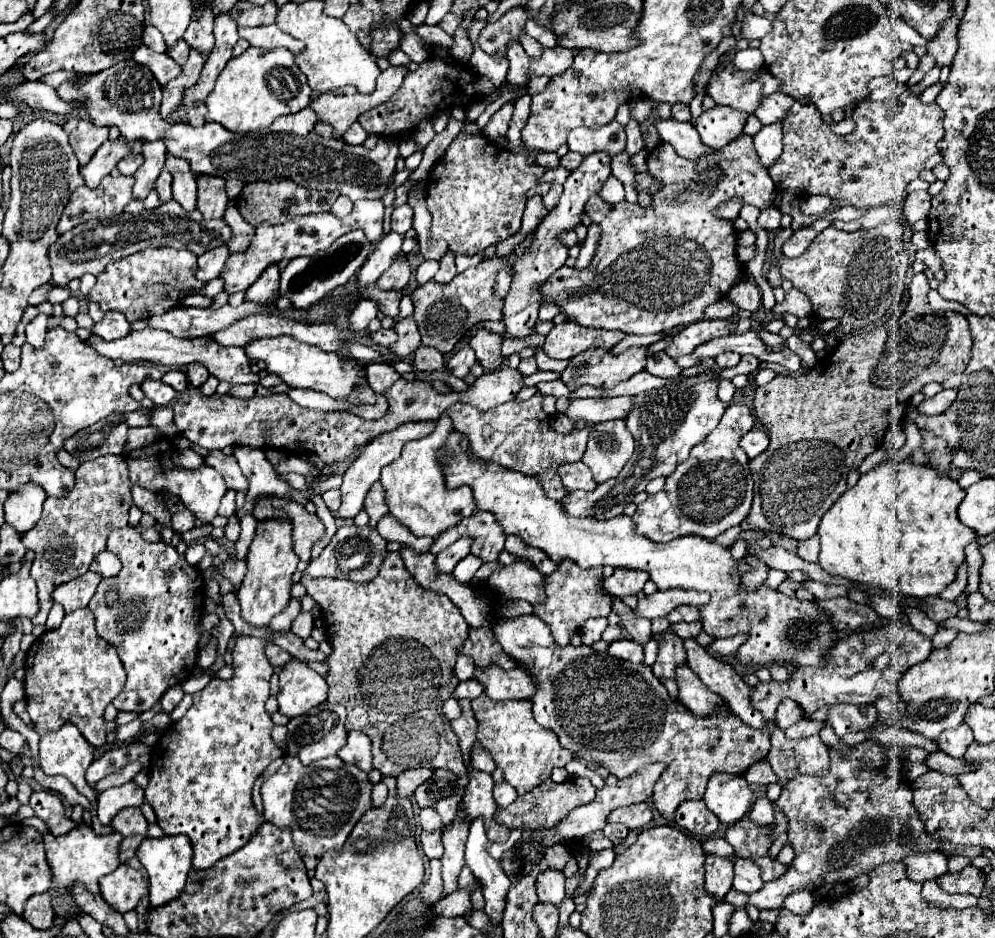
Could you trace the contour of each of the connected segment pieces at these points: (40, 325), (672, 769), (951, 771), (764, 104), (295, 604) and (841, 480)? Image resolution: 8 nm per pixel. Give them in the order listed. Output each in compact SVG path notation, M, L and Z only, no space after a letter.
M38 313L28 325L26 325L26 341L32 343L36 349L44 345L44 335L48 329L48 315Z
M534 615L500 619L494 627L494 633L504 653L508 653L522 665L528 665L528 673L538 679L538 691L532 697L534 719L546 729L552 729L563 747L570 749L580 759L586 759L588 763L602 765L604 769L608 769L610 775L618 779L628 777L642 765L658 761L666 765L666 771L654 785L652 805L670 823L674 823L674 813L680 803L688 799L702 799L712 773L724 771L742 775L750 765L766 759L770 751L772 727L764 731L748 727L730 711L730 707L726 707L726 703L722 705L722 709L708 717L692 715L692 711L688 711L682 703L676 703L668 695L666 687L652 675L652 669L648 665L628 663L608 655L606 651L598 653L588 645L558 647L552 639L550 627Z
M942 751L932 753L926 761L928 769L940 771L944 775L962 775L964 771L976 771L976 763L964 763L962 759L954 759L950 755L944 755Z
M782 93L764 95L760 101L760 107L754 111L754 115L762 121L762 125L772 125L772 123L784 121L792 103L794 103L794 99L790 95L782 95Z
M290 599L290 603L288 603L288 607L280 613L280 615L276 615L276 619L272 619L272 623L270 623L270 627L272 629L276 629L276 631L286 631L286 629L290 629L290 625L292 625L292 621L298 617L298 613L300 613L300 601L298 599Z
M916 273L910 285L910 303L898 319L868 333L848 335L838 349L822 357L808 375L774 377L768 385L756 389L754 415L770 431L770 445L764 455L750 459L756 487L752 511L748 513L752 527L788 535L796 541L812 537L818 531L822 515L846 491L848 473L858 469L860 463L880 447L890 427L900 427L906 421L910 397L928 383L940 383L950 373L964 373L972 349L968 317L952 311L932 311L926 297L928 291L926 275Z

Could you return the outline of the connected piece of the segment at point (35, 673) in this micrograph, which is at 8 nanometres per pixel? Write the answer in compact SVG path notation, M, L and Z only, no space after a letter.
M78 609L64 615L58 629L38 637L24 663L26 705L38 735L58 731L64 723L72 723L94 747L106 743L104 709L124 689L126 671L116 649L94 631L94 615L88 609Z

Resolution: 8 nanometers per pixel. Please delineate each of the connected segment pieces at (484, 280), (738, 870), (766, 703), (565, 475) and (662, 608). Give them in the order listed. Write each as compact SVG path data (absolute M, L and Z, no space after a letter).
M488 259L480 263L478 267L470 267L464 273L458 273L450 283L440 285L436 281L428 281L426 285L414 289L410 293L414 303L412 317L416 319L416 325L420 327L422 343L428 347L434 347L442 353L450 353L454 345L462 339L464 331L472 325L486 321L486 319L502 319L502 303L498 295L494 295L494 283L496 283L496 271L502 265L500 259Z
M732 857L732 865L734 865L734 889L736 891L752 895L762 889L764 883L760 877L760 867L756 867L756 863L748 859Z
M890 621L882 627L874 627L868 631L860 631L860 633L852 633L848 637L842 637L836 641L836 645L828 651L826 659L828 663L824 667L796 667L794 673L790 675L788 681L778 683L778 681L766 681L766 683L758 683L756 687L752 687L752 707L756 707L762 715L764 721L774 723L776 719L776 707L780 705L780 701L784 699L792 699L796 701L806 713L814 713L816 709L824 707L824 705L836 705L836 703L852 703L852 705L870 705L874 703L878 697L888 697L900 713L906 711L906 703L902 703L904 699L900 699L900 691L898 691L898 681L900 677L916 663L922 663L928 659L928 655L932 653L932 643L928 637L924 637L922 633L918 633L916 629L912 629L908 623L902 621Z
M576 461L576 463L562 463L558 467L558 475L562 479L562 485L568 489L568 491L574 491L574 489L584 489L584 491L592 491L596 489L596 481L592 479L592 471L588 471L588 467L582 463L582 461Z
M668 589L668 591L656 591L654 595L646 595L638 601L638 609L634 611L640 617L656 619L668 615L678 605L690 605L690 607L702 607L710 601L708 593L698 591L684 591L684 589Z

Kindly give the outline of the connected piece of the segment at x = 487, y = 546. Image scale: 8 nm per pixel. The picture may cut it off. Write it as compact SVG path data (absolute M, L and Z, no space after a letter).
M476 511L474 515L462 519L458 525L450 527L440 537L436 537L430 551L438 555L442 549L450 547L452 541L460 537L472 539L472 555L480 557L482 561L496 561L498 553L504 549L506 538L492 513Z

